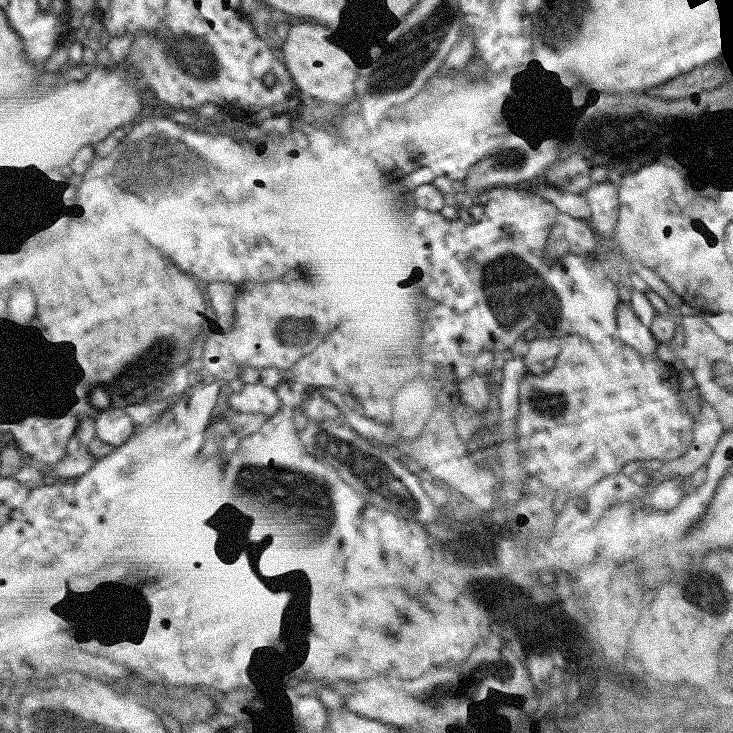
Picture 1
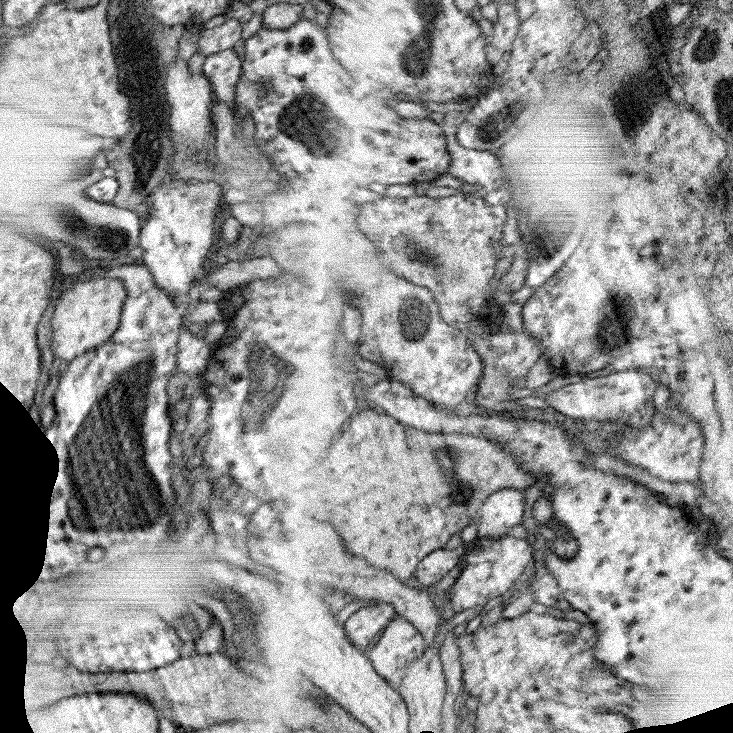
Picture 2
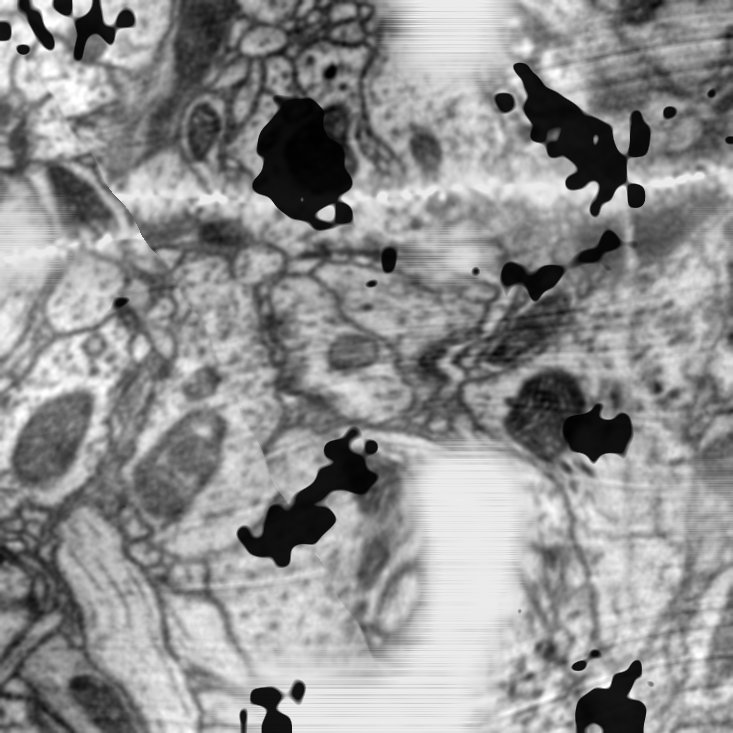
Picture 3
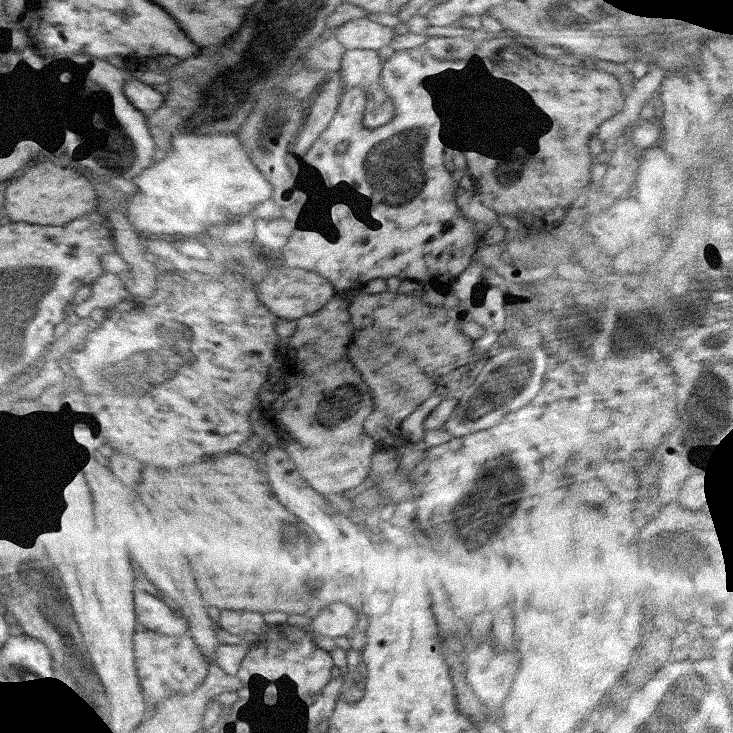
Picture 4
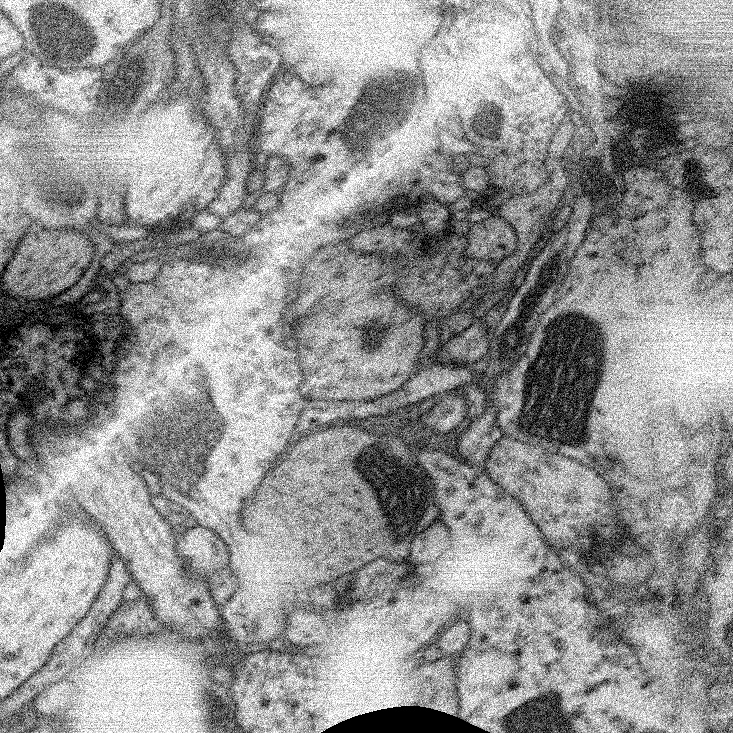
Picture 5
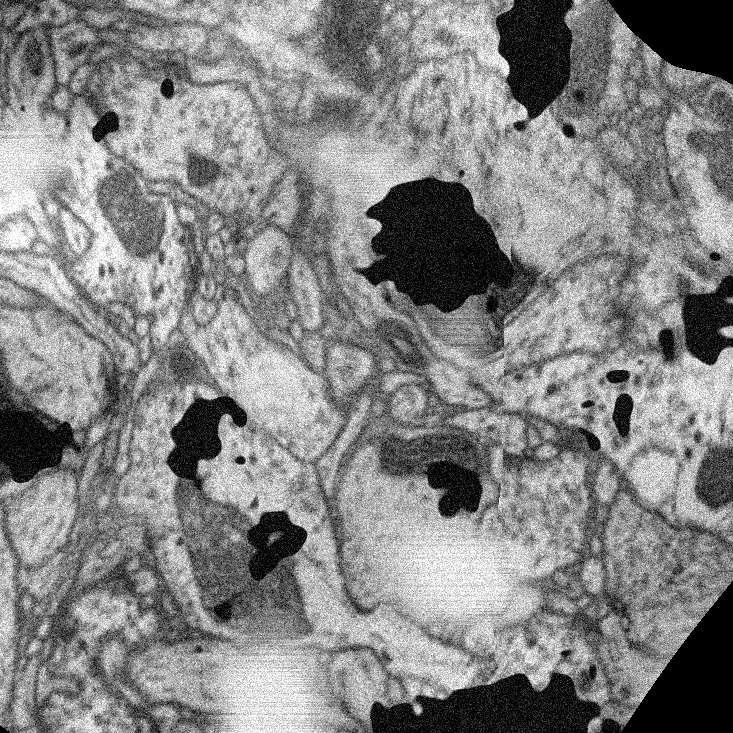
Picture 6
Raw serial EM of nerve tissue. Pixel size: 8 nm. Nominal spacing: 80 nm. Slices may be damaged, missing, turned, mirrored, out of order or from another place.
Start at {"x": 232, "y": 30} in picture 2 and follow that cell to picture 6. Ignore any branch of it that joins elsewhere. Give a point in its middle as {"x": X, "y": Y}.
{"x": 18, "y": 235}

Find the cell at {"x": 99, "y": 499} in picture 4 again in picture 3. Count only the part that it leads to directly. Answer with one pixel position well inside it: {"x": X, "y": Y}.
{"x": 196, "y": 630}

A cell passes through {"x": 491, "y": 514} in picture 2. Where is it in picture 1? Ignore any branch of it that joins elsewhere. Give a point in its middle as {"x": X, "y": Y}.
{"x": 112, "y": 425}

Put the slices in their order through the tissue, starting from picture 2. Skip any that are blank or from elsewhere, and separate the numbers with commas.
2, 4, 3, 1, 5, 6

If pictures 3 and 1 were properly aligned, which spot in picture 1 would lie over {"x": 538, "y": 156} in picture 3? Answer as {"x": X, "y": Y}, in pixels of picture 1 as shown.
{"x": 564, "y": 511}

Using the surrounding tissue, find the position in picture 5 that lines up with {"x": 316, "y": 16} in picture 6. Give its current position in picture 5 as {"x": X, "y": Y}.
{"x": 632, "y": 78}

